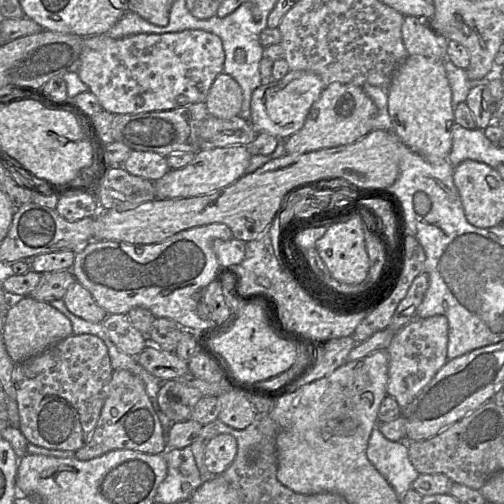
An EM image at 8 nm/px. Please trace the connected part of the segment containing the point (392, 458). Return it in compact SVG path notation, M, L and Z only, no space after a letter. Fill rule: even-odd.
M375 426L369 438L367 457L401 502L420 474L409 459L406 441L391 441Z

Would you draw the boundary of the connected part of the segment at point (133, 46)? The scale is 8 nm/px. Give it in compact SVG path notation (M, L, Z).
M186 29L162 34L140 33L114 39L108 35L82 37L77 74L98 99L103 110L116 114L140 114L173 110L205 102L216 77L223 72L225 53L222 40L205 30Z

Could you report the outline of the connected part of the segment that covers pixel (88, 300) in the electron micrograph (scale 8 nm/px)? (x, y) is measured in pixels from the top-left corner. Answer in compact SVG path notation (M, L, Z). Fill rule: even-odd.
M78 281L68 288L62 298L68 310L92 323L103 323L108 313L94 300L91 293Z

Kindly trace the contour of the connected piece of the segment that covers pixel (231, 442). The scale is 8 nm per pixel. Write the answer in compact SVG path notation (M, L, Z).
M221 433L213 437L205 450L209 475L221 475L234 461L237 450L238 443L233 435Z

